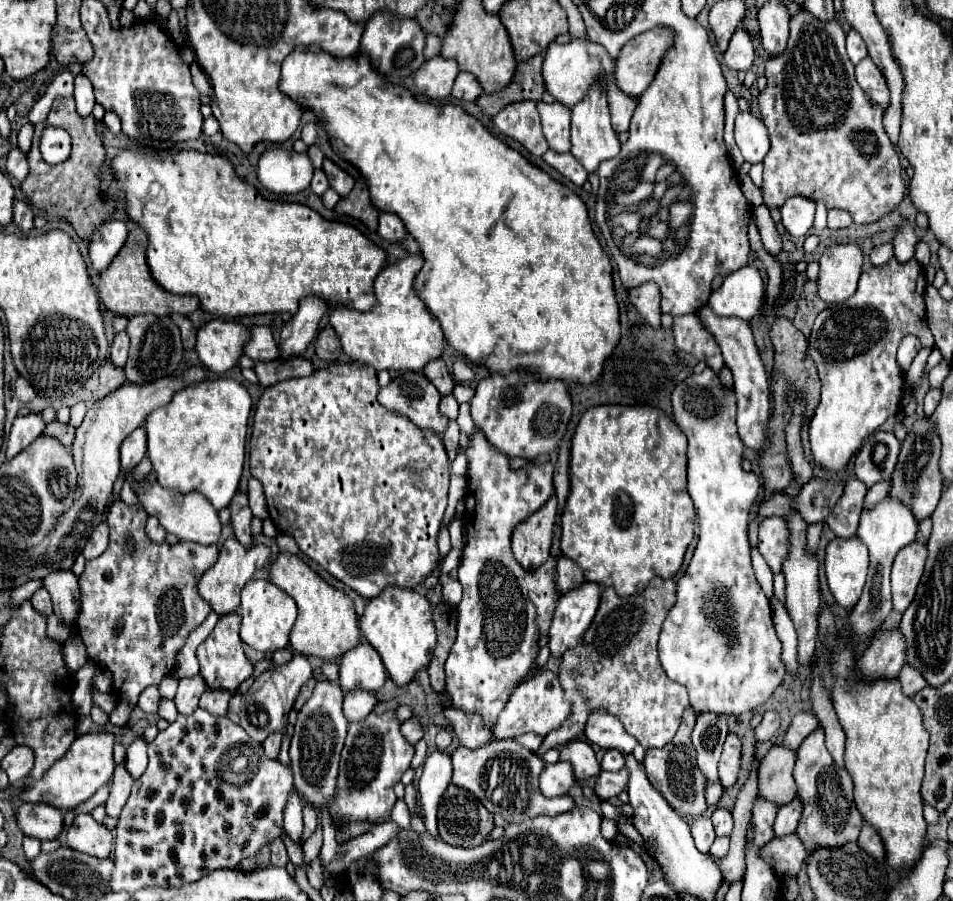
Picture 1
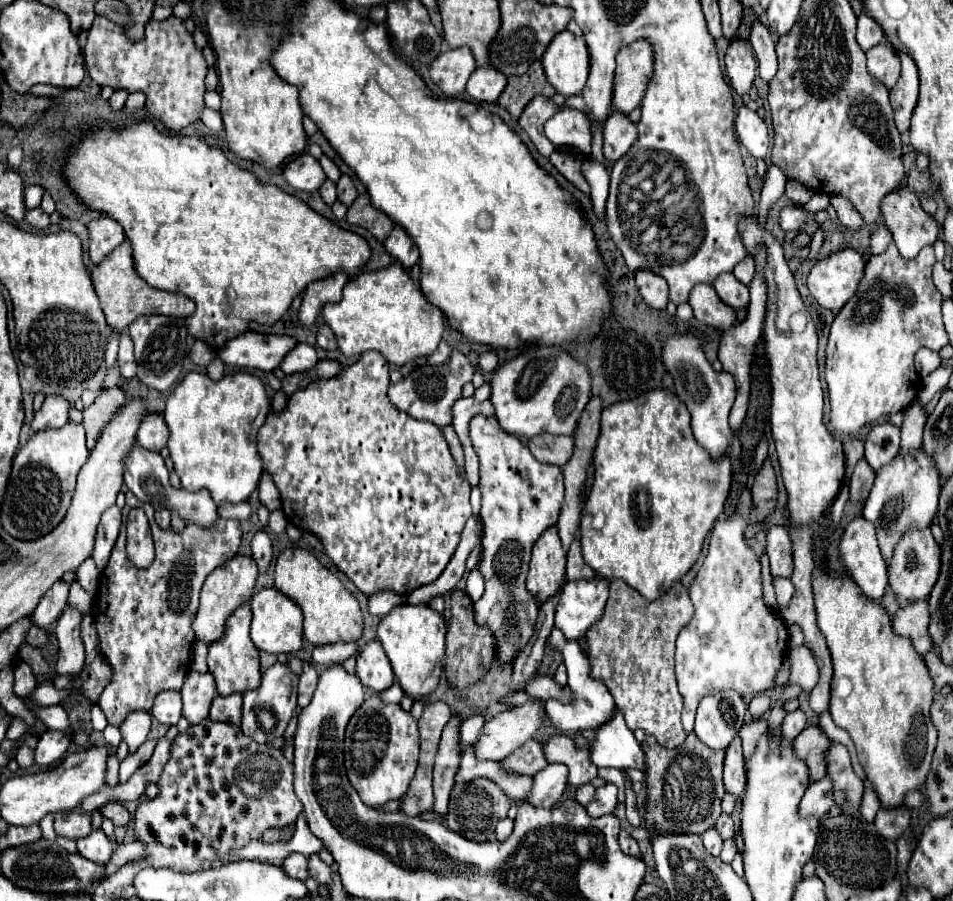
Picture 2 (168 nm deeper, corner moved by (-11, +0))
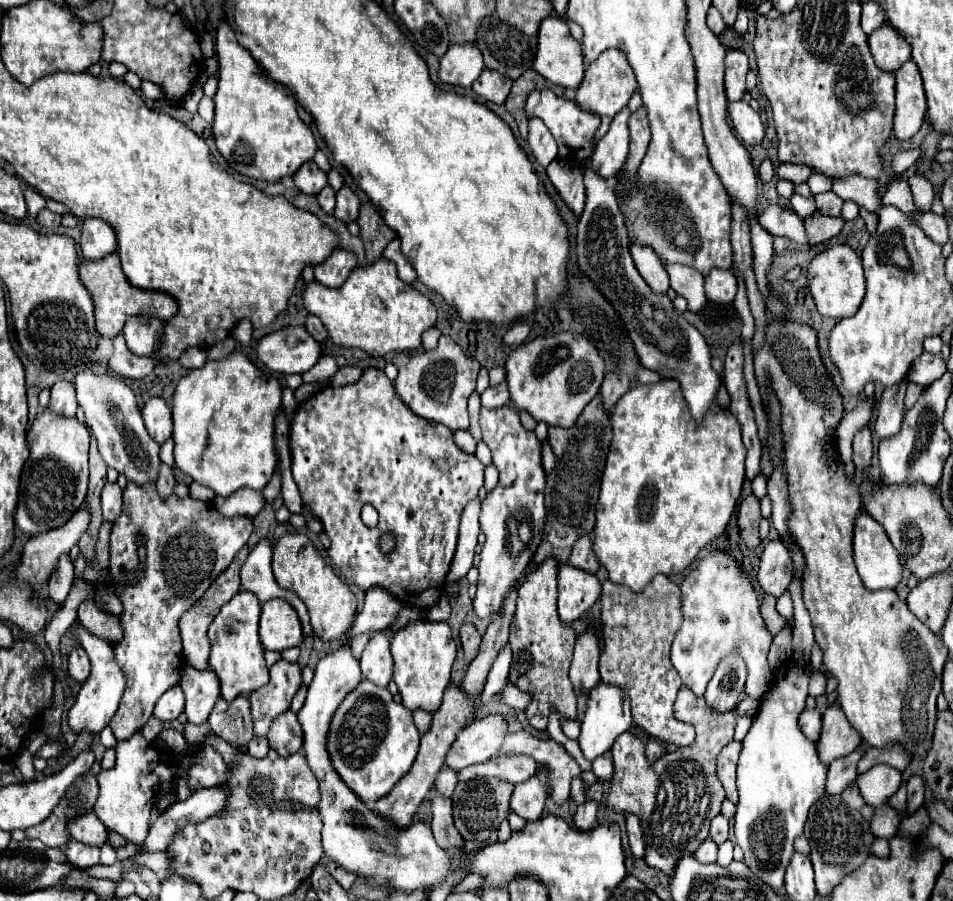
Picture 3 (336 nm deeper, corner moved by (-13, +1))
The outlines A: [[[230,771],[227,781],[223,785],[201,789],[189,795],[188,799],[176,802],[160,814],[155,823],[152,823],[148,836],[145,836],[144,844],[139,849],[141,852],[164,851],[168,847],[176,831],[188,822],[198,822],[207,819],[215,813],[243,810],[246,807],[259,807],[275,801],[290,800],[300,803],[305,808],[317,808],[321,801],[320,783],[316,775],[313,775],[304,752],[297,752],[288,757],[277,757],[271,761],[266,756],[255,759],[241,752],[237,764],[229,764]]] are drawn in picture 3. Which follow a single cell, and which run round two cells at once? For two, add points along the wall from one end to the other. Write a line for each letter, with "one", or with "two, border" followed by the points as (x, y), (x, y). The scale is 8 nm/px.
A: two, border (225, 784), (230, 791), (222, 810)

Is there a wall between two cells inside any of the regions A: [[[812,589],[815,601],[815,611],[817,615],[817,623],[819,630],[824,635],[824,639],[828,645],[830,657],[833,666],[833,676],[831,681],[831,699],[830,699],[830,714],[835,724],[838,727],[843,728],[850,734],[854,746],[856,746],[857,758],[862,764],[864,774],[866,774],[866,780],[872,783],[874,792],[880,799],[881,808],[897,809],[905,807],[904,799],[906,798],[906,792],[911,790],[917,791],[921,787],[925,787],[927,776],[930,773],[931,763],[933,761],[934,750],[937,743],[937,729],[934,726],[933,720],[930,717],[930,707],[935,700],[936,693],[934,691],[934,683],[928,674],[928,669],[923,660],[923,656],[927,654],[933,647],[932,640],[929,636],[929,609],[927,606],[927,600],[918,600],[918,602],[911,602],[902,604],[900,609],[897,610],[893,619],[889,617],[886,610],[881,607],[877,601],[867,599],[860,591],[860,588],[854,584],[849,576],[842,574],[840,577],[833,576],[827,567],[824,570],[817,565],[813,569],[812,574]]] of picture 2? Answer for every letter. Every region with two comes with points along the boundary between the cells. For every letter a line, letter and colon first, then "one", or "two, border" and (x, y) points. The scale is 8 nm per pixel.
A: two, border (891, 619), (892, 630), (896, 634), (907, 637), (911, 641), (913, 648), (922, 657)

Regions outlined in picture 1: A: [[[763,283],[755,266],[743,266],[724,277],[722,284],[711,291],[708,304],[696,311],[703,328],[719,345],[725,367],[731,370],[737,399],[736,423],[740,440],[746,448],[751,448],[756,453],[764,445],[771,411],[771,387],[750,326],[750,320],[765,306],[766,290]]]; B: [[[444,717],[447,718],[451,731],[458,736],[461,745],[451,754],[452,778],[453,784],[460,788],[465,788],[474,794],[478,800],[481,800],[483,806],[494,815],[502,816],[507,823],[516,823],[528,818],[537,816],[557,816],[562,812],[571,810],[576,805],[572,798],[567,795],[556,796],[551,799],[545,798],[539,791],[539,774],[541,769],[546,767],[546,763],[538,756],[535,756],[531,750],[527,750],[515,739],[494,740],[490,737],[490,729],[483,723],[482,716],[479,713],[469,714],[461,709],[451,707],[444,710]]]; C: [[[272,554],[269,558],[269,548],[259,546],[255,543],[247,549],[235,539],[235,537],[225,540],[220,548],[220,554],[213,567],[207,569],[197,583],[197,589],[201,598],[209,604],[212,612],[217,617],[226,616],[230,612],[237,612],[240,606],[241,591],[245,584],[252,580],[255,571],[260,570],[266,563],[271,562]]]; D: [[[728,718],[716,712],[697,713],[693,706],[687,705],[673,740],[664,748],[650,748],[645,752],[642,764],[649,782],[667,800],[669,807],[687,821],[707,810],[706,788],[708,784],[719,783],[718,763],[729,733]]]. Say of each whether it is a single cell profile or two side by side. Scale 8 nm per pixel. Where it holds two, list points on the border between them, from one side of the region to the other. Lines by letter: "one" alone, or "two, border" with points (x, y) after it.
A: two, border (707, 305), (719, 315), (733, 316), (749, 321)
B: two, border (491, 739), (483, 745), (474, 748), (461, 745)
C: one
D: two, border (697, 713), (691, 729), (690, 739), (695, 753), (696, 764), (708, 783)

